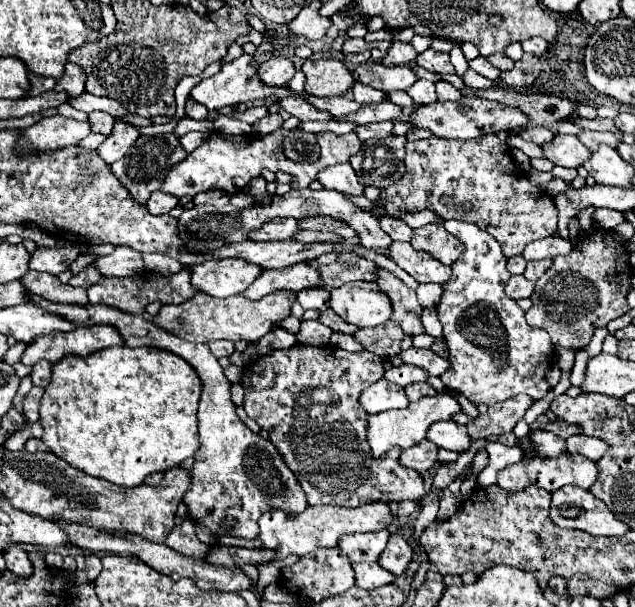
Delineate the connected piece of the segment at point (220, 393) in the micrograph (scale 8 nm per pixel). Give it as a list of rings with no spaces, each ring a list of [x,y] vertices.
[[[29,294],[29,302],[41,306],[43,310],[49,310],[51,314],[61,314],[63,318],[71,318],[77,326],[91,326],[91,324],[107,324],[119,330],[125,346],[139,348],[139,346],[151,346],[161,348],[167,352],[173,352],[187,360],[201,384],[201,402],[199,402],[199,436],[201,436],[201,448],[197,450],[195,464],[191,470],[191,486],[183,498],[187,504],[189,514],[195,522],[201,522],[209,526],[213,532],[221,534],[221,520],[225,516],[233,516],[237,524],[231,528],[231,532],[237,538],[257,538],[259,526],[257,520],[265,510],[281,508],[289,514],[299,514],[307,508],[305,492],[297,484],[297,478],[283,462],[277,448],[261,438],[259,434],[251,432],[235,414],[235,404],[231,402],[229,392],[229,380],[223,374],[221,364],[211,354],[207,344],[199,342],[187,342],[183,338],[177,338],[175,334],[169,334],[165,328],[159,328],[151,320],[145,320],[143,316],[131,316],[129,312],[123,312],[119,308],[111,308],[105,304],[53,304],[45,298],[37,298],[35,294]]]

